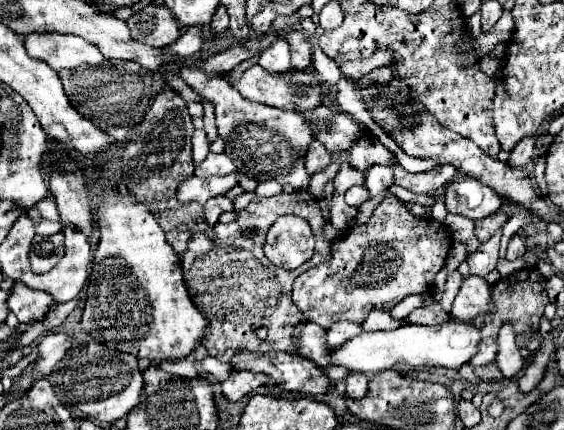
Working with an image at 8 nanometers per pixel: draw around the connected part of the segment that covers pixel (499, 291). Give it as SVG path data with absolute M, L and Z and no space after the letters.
M523 268L503 280L499 280L493 286L493 294L495 294L495 310L493 314L483 314L483 318L475 318L475 326L479 326L481 334L483 334L483 342L479 344L479 354L469 362L471 366L483 366L483 364L491 364L495 362L497 356L497 334L499 328L507 322L513 324L515 336L517 336L517 346L527 346L531 340L531 330L539 328L543 310L547 306L547 292L545 292L545 278L539 274L537 268Z

